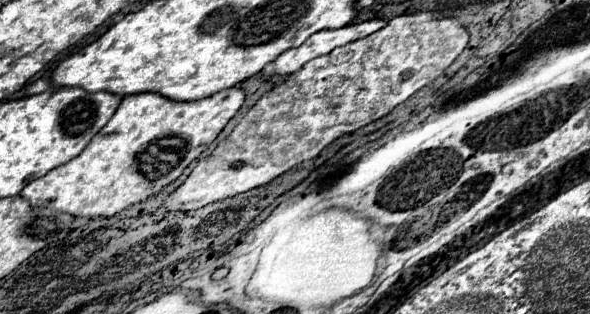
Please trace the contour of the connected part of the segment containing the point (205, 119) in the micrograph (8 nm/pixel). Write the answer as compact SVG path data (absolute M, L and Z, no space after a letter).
M239 86L197 102L173 102L153 92L125 96L107 126L89 142L89 148L69 164L29 182L21 198L35 206L69 212L73 216L111 218L175 182L211 146L243 102L245 92Z

